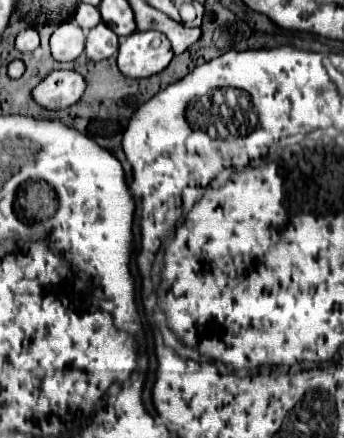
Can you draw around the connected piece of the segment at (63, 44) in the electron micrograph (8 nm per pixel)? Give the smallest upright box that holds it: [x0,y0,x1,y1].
[50,21,84,61]

